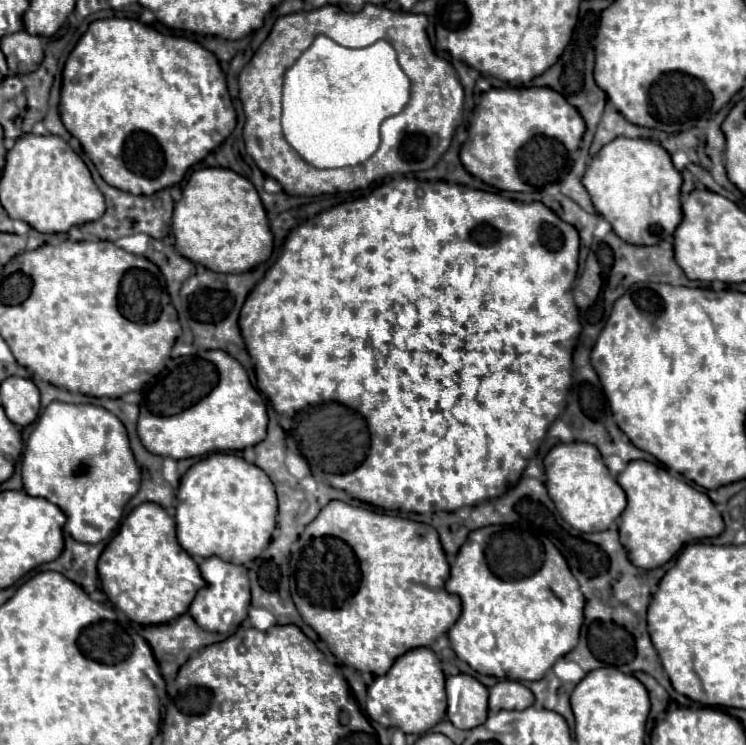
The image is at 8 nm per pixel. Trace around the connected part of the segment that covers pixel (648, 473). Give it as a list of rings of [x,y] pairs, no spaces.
[[[631,461],[627,469],[617,477],[617,483],[623,487],[627,495],[627,507],[621,513],[621,523],[619,523],[621,545],[627,549],[627,557],[631,559],[631,563],[635,563],[641,569],[661,567],[669,559],[673,559],[685,545],[705,537],[717,537],[723,533],[721,527],[723,519],[713,501],[703,491],[697,491],[693,485],[669,475],[669,471],[659,465],[653,465],[649,461]]]

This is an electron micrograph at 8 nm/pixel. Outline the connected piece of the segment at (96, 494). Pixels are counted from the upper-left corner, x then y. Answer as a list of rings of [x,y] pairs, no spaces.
[[[53,401],[37,421],[35,431],[29,435],[25,445],[21,471],[25,493],[55,503],[67,515],[65,531],[81,543],[105,541],[119,525],[127,501],[137,493],[141,483],[141,471],[131,453],[123,423],[103,407],[69,405],[61,401]]]

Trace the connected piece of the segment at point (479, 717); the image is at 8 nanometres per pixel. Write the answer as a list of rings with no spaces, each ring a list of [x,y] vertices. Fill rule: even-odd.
[[[471,675],[447,679],[447,717],[457,729],[473,729],[487,719],[487,687]]]

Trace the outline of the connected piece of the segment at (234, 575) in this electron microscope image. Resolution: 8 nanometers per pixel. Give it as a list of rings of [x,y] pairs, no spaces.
[[[207,557],[199,567],[201,567],[201,575],[205,579],[205,587],[201,587],[197,591],[197,595],[189,607],[189,613],[205,631],[229,633],[235,627],[239,627],[241,621],[247,617],[247,607],[251,601],[247,569],[243,565],[227,563],[219,557]]]

